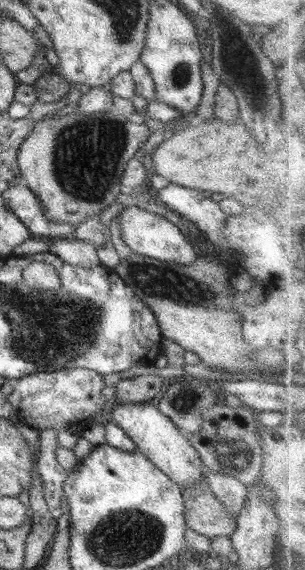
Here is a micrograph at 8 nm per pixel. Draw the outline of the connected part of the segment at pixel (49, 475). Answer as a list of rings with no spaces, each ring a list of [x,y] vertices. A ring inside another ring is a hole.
[[[55,428],[37,429],[39,433],[38,472],[42,479],[44,499],[53,518],[58,519],[63,514],[61,499],[64,497],[63,484],[69,474],[56,459],[55,449],[59,446]]]

